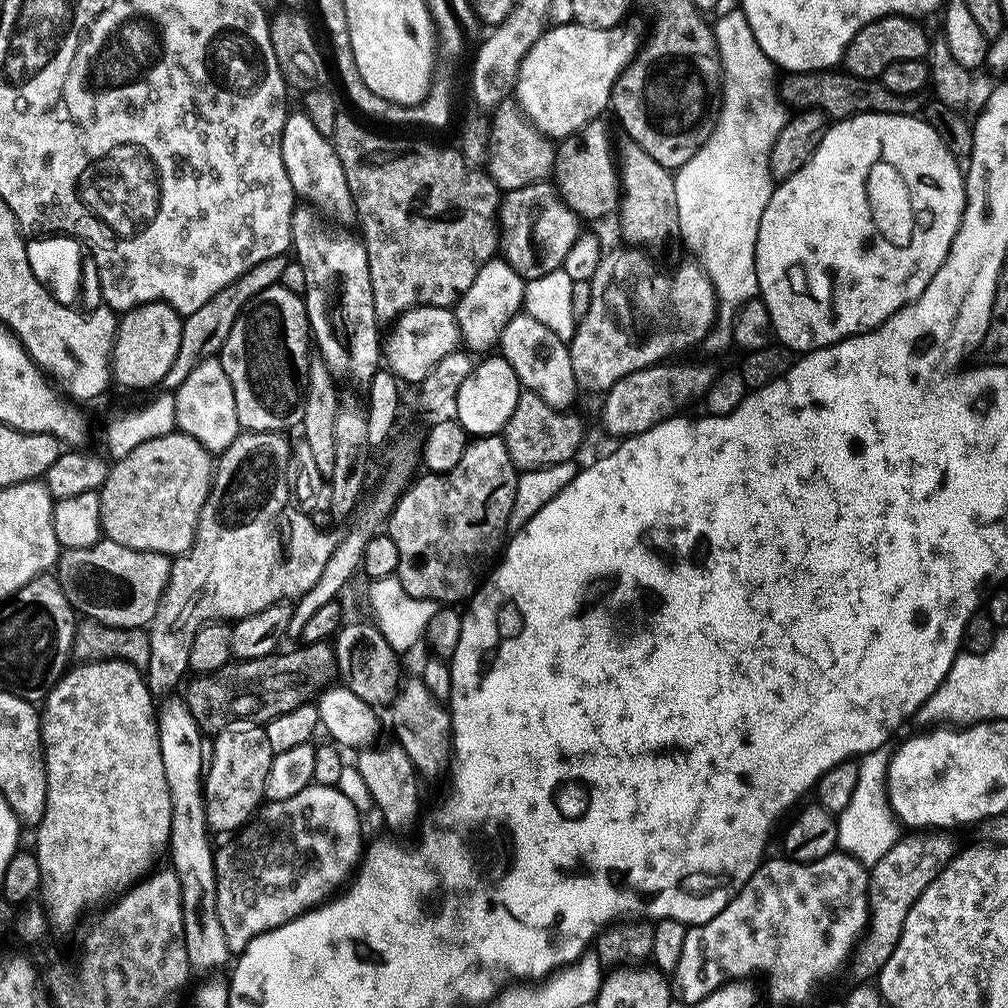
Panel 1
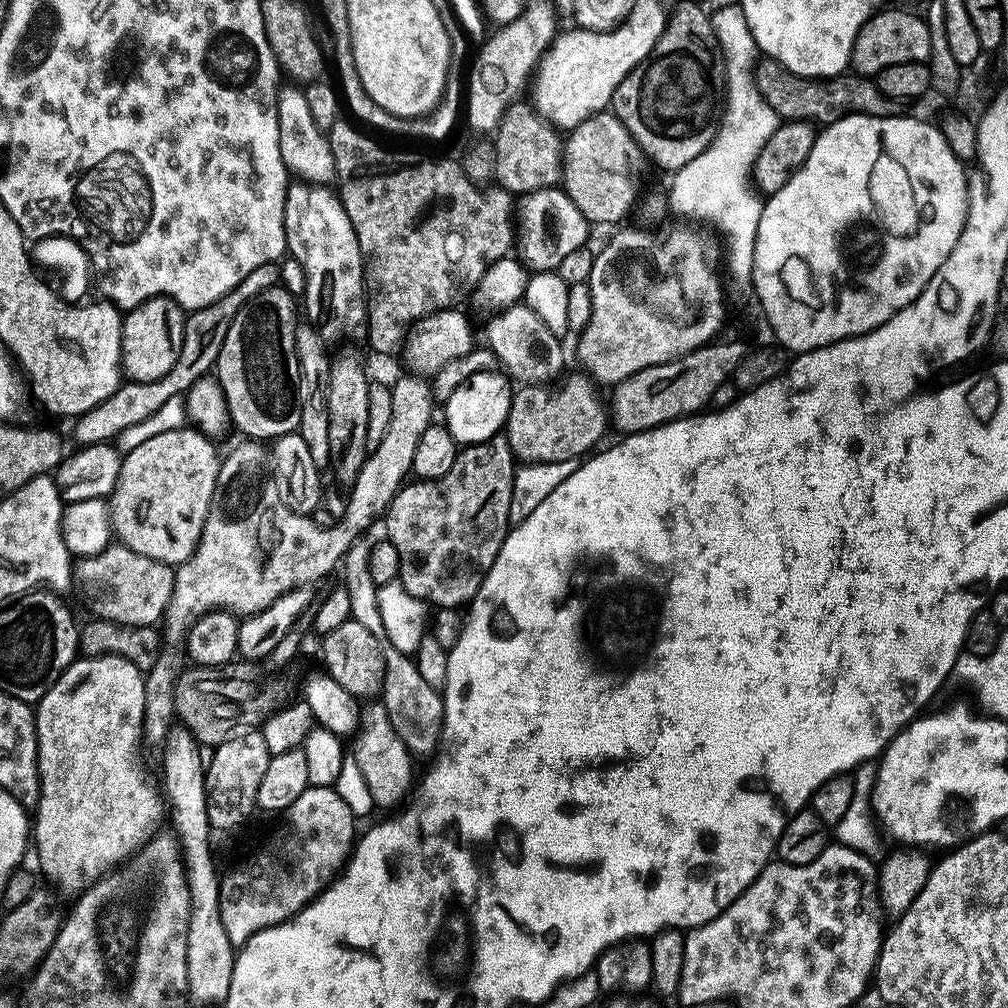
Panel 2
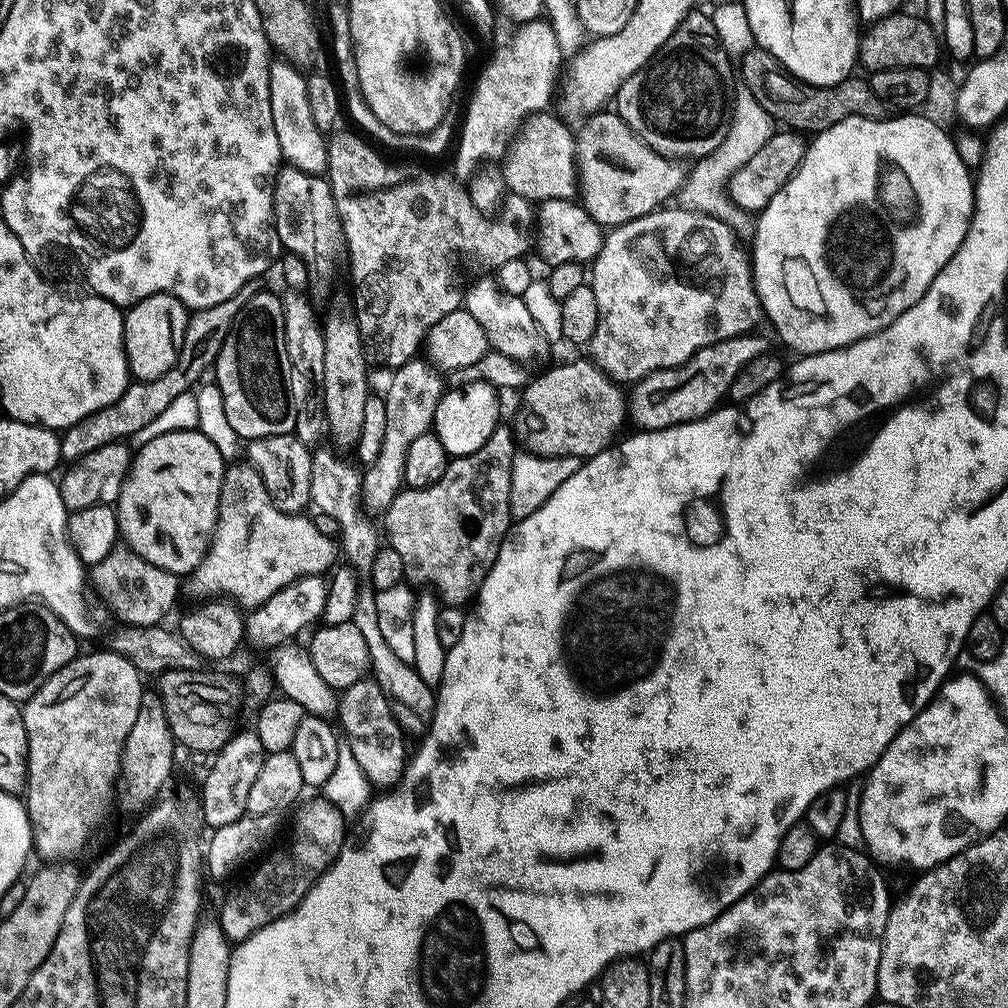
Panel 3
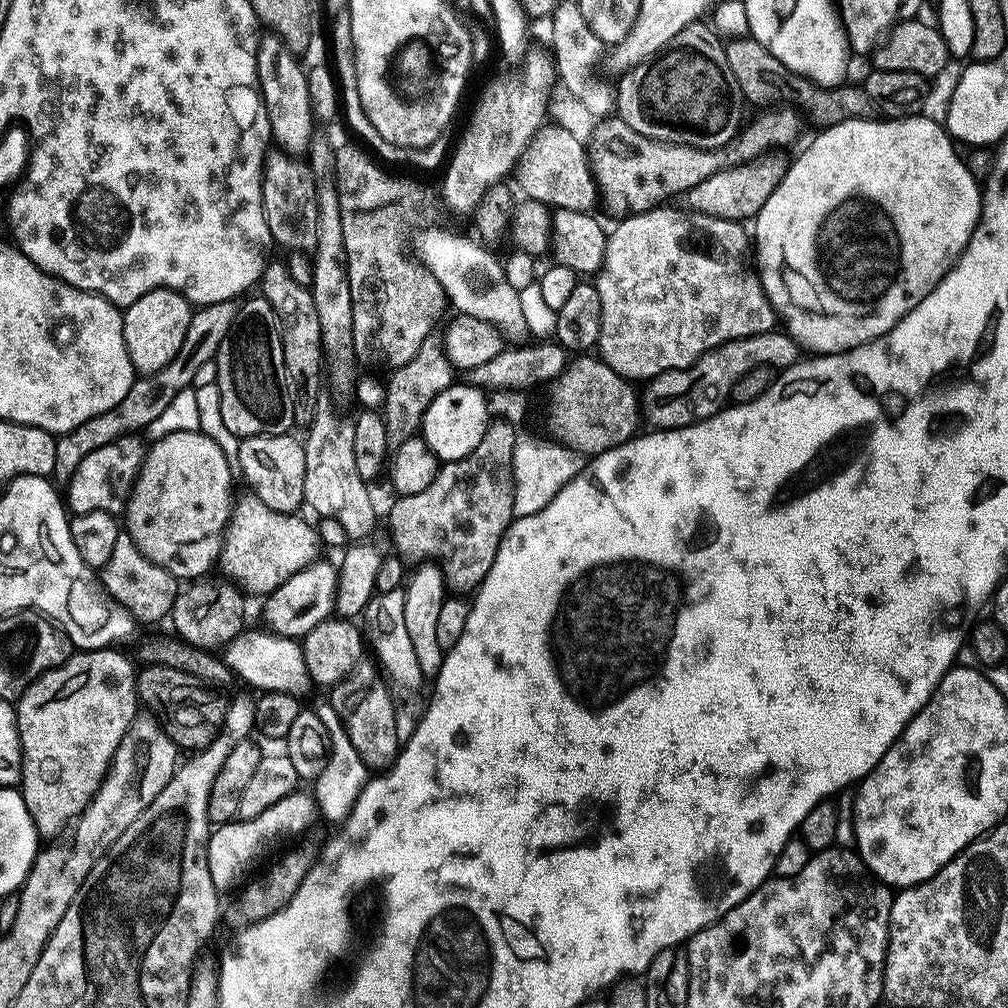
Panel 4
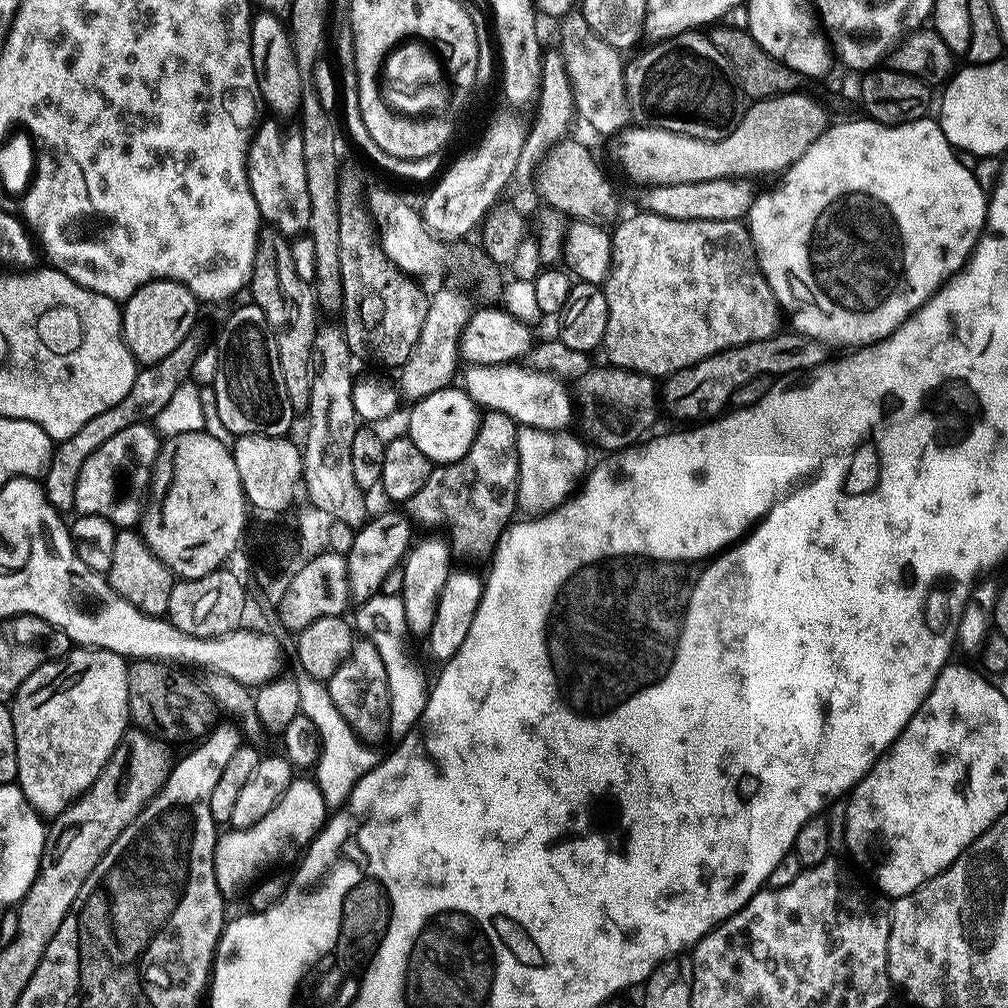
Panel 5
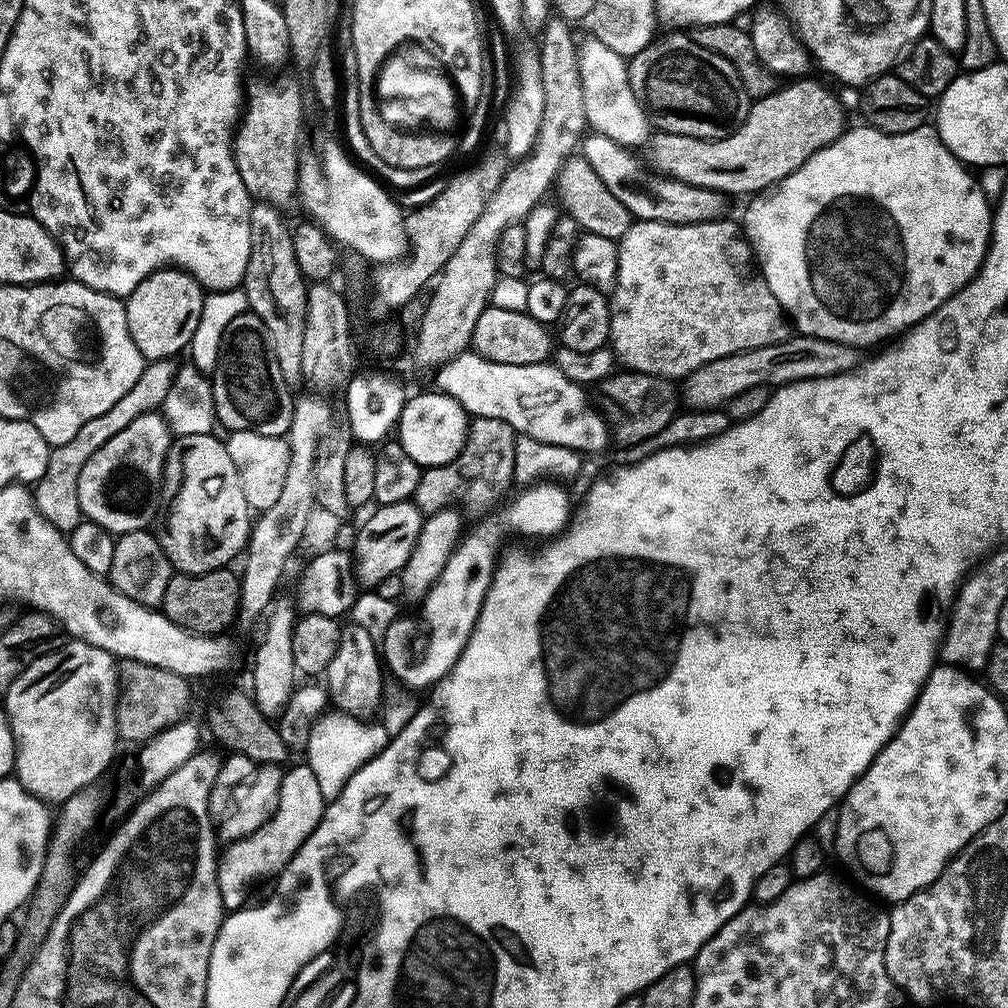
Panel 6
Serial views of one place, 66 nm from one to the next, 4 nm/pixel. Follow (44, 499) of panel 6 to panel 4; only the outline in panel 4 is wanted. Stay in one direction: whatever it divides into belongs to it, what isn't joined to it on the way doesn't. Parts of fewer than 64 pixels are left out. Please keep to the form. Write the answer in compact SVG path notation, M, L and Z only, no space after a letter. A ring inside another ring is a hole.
M223 300L197 307L190 318L186 338L182 338L182 350L178 350L175 358L162 371L156 373L155 376L134 382L126 398L122 398L118 406L82 422L82 426L78 426L73 432L63 433L57 439L56 461L54 462L55 479L60 482L68 481L74 474L78 462L82 462L86 454L107 444L117 443L121 436L143 433L144 428L150 426L150 422L154 422L154 418L158 418L158 414L162 414L166 406L170 406L172 399L195 381L198 369L215 361L216 351L222 346L239 309L240 304L236 300Z

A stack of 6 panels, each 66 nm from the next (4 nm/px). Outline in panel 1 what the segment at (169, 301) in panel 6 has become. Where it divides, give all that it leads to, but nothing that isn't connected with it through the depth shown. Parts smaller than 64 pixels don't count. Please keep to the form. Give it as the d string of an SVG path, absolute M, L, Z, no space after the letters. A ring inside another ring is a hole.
M162 300L140 304L123 313L116 326L116 341L112 344L111 375L124 388L152 388L164 381L174 358L178 358L178 346L182 342L183 319L179 312Z

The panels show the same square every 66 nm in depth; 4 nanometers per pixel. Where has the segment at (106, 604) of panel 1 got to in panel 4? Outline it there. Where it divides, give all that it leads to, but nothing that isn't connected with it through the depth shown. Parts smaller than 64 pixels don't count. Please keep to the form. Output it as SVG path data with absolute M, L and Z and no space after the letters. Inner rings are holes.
M121 534L118 542L114 542L114 554L110 554L110 562L106 562L98 579L104 585L104 591L122 605L136 622L160 620L163 616L165 619L172 611L178 591L177 577L171 576L162 566L151 564L126 534Z

